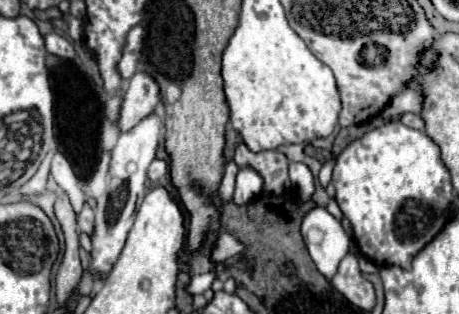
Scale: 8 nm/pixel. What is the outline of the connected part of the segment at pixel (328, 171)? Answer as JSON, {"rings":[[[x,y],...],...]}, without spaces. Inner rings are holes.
{"rings":[[[335,159],[329,160],[324,163],[320,169],[317,179],[323,188],[326,188],[331,181],[333,166],[335,165],[335,162]]]}

